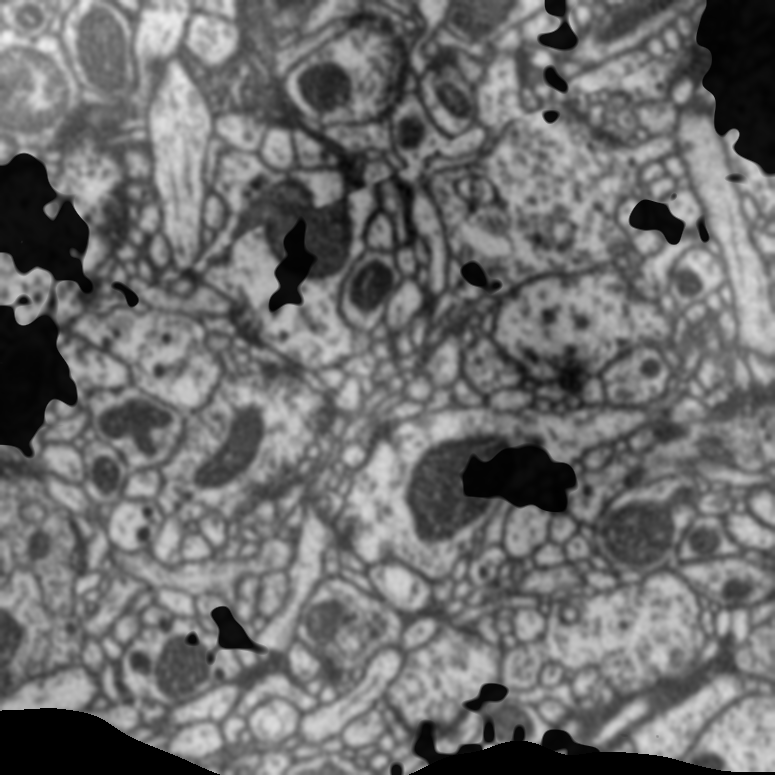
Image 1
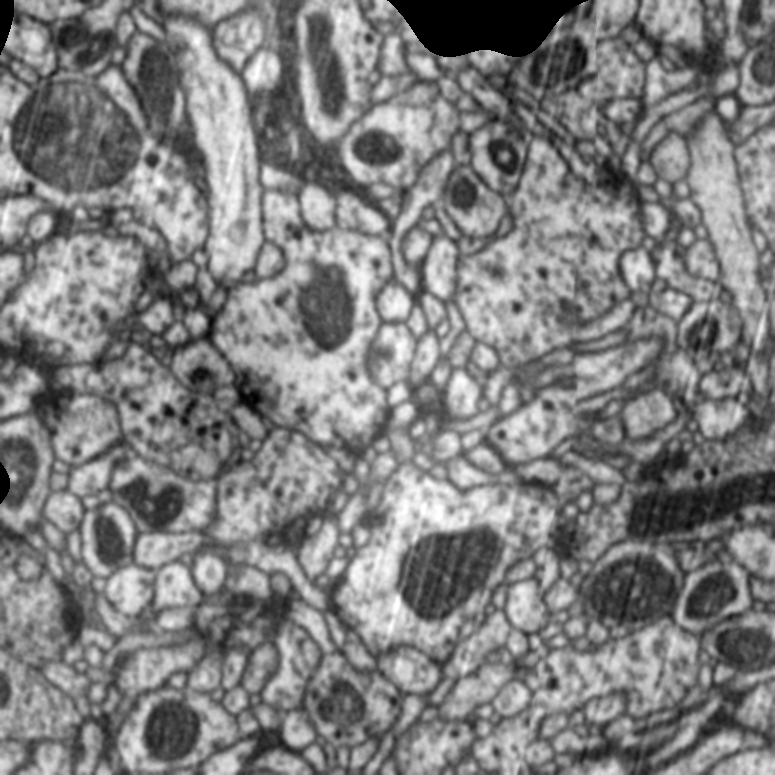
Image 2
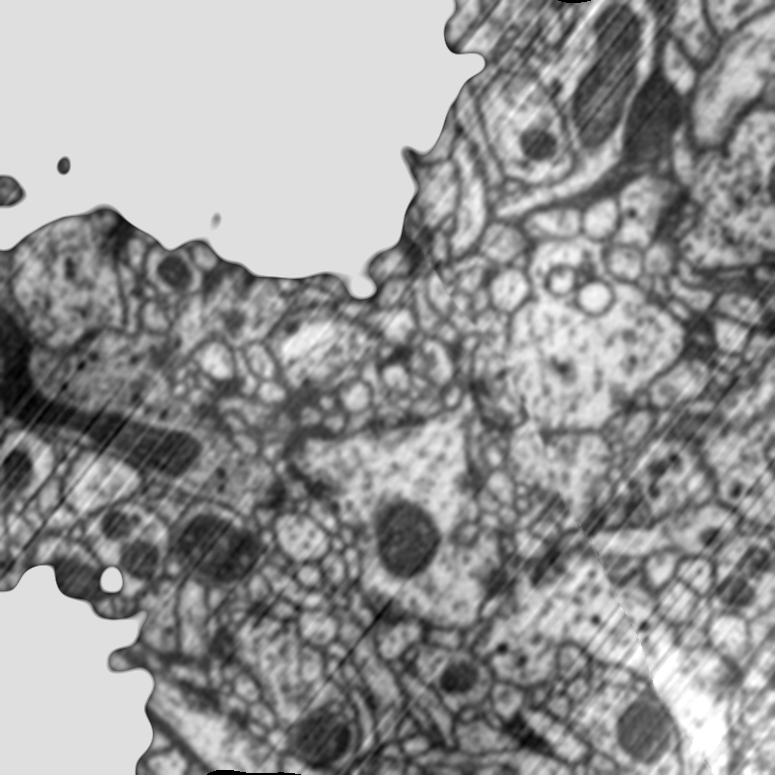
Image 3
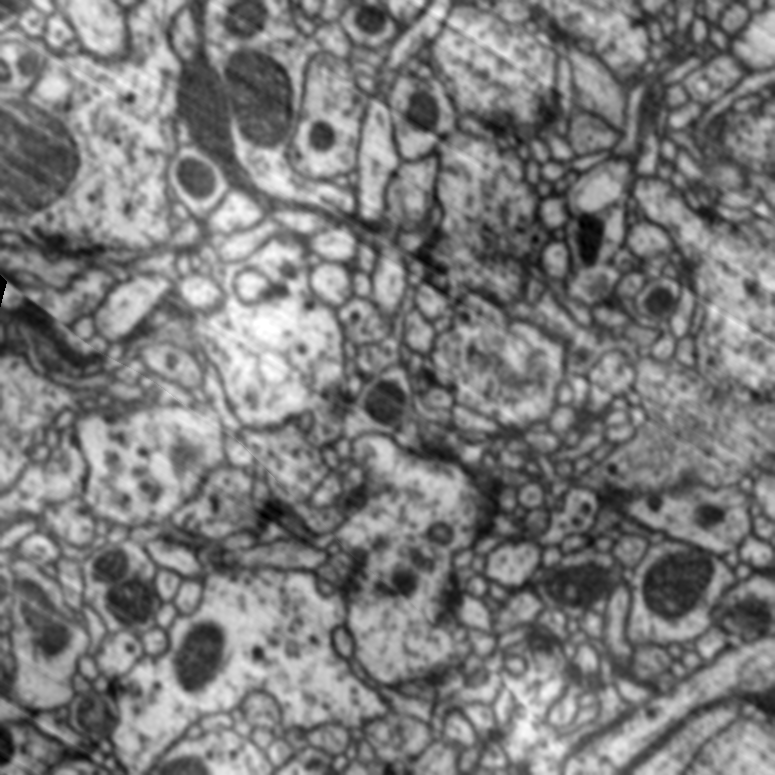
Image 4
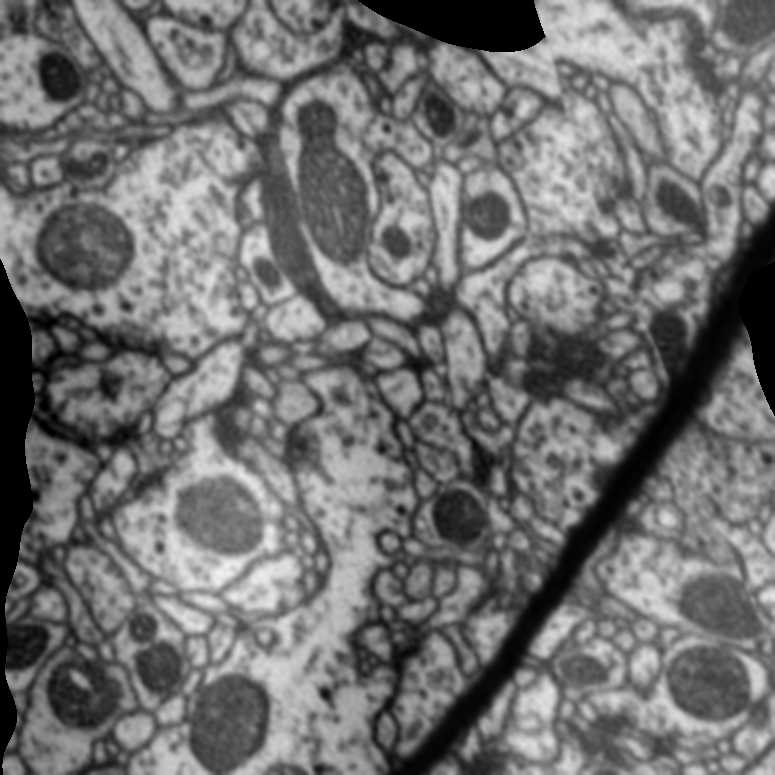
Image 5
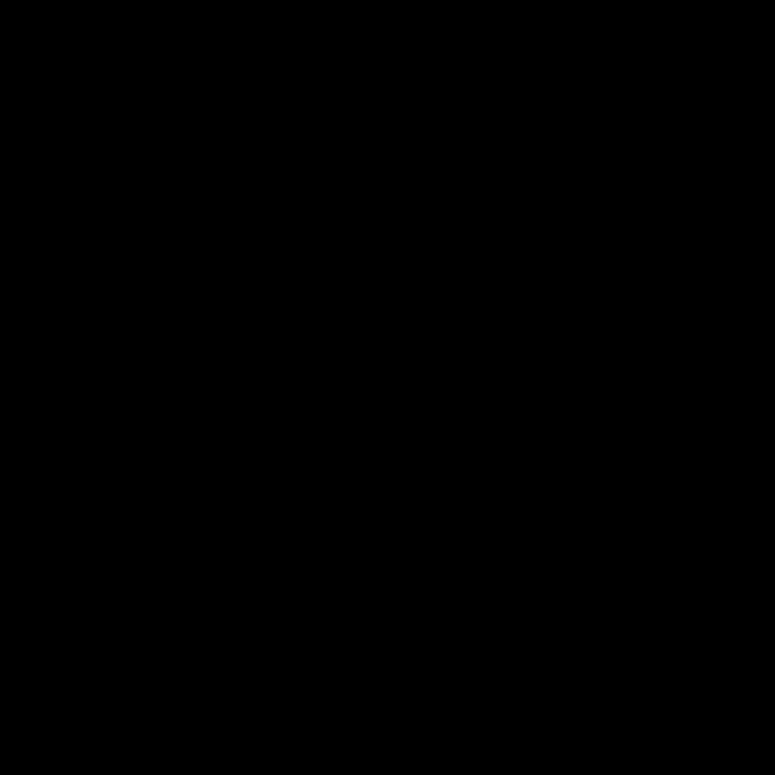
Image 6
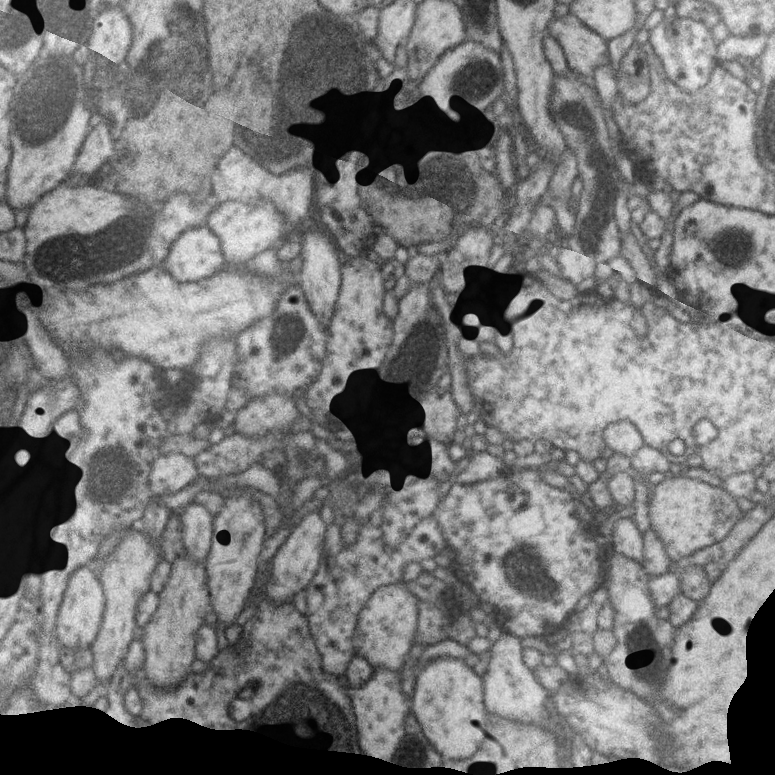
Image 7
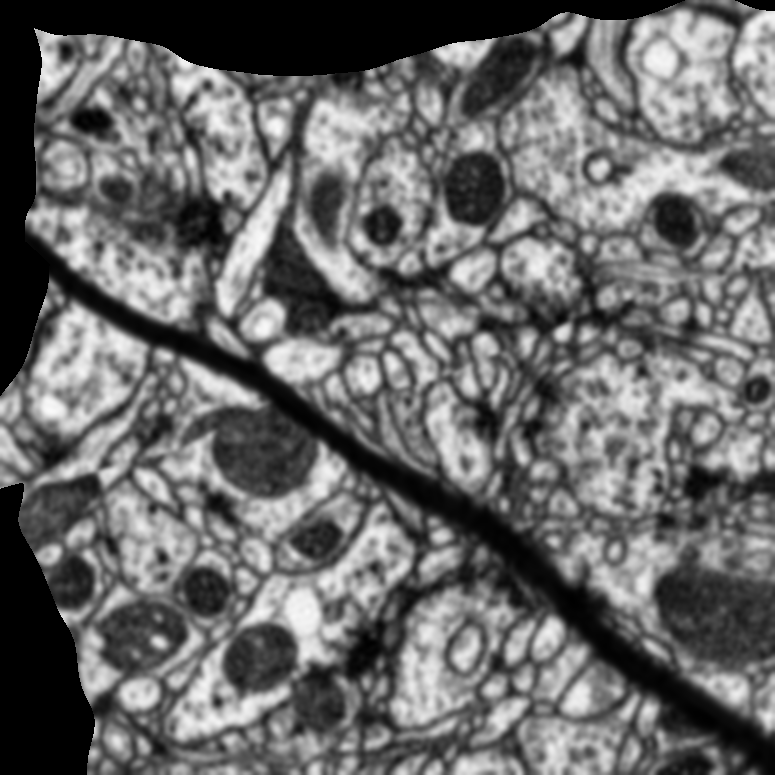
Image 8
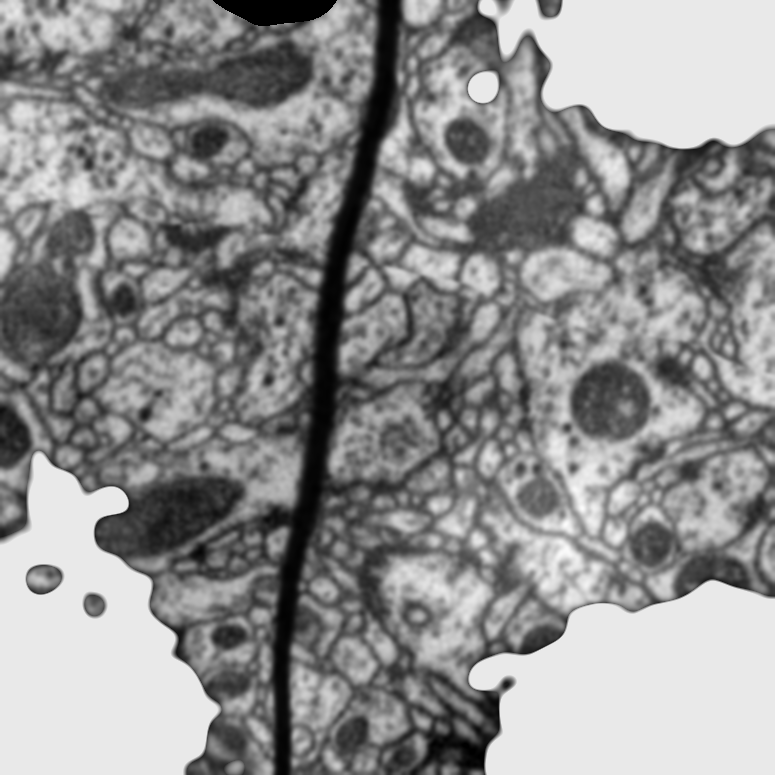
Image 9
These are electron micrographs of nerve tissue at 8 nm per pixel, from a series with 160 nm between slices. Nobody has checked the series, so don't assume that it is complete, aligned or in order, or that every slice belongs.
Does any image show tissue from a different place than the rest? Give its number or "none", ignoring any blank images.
7

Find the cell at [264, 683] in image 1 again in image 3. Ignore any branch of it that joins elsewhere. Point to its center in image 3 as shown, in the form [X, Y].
[475, 738]

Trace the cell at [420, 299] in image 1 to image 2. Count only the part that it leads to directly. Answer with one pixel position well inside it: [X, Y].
[428, 357]

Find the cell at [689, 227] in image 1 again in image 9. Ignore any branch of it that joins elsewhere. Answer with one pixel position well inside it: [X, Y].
[130, 240]

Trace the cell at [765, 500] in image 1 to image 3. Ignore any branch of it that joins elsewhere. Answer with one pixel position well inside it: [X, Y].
[94, 479]

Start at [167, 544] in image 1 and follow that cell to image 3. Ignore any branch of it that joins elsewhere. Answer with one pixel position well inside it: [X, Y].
[674, 602]

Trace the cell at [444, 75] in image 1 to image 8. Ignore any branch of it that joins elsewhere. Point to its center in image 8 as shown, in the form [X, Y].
[476, 186]

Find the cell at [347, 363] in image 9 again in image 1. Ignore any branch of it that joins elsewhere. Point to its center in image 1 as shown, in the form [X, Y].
[376, 276]

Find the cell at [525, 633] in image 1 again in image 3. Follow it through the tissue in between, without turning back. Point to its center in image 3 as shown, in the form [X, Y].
[317, 629]

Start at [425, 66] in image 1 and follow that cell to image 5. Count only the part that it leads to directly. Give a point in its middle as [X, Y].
[460, 71]

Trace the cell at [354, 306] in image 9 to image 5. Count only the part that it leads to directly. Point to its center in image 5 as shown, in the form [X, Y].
[383, 327]

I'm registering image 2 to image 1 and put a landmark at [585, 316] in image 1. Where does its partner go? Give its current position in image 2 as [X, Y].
[604, 366]

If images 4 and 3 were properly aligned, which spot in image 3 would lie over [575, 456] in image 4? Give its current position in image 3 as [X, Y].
[249, 422]

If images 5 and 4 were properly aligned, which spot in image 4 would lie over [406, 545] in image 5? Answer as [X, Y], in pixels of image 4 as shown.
[327, 436]

